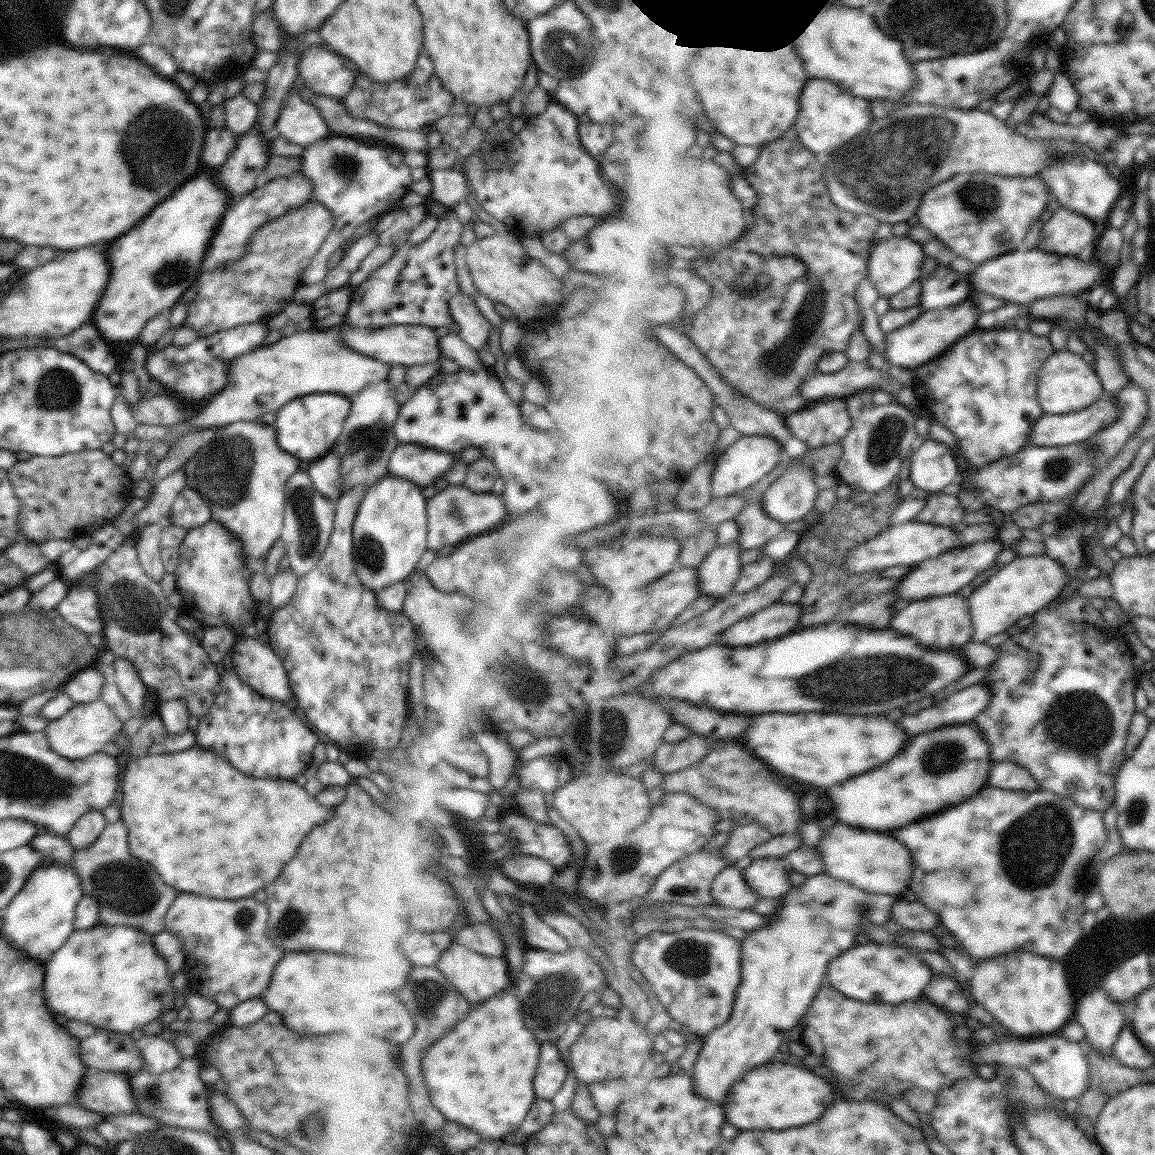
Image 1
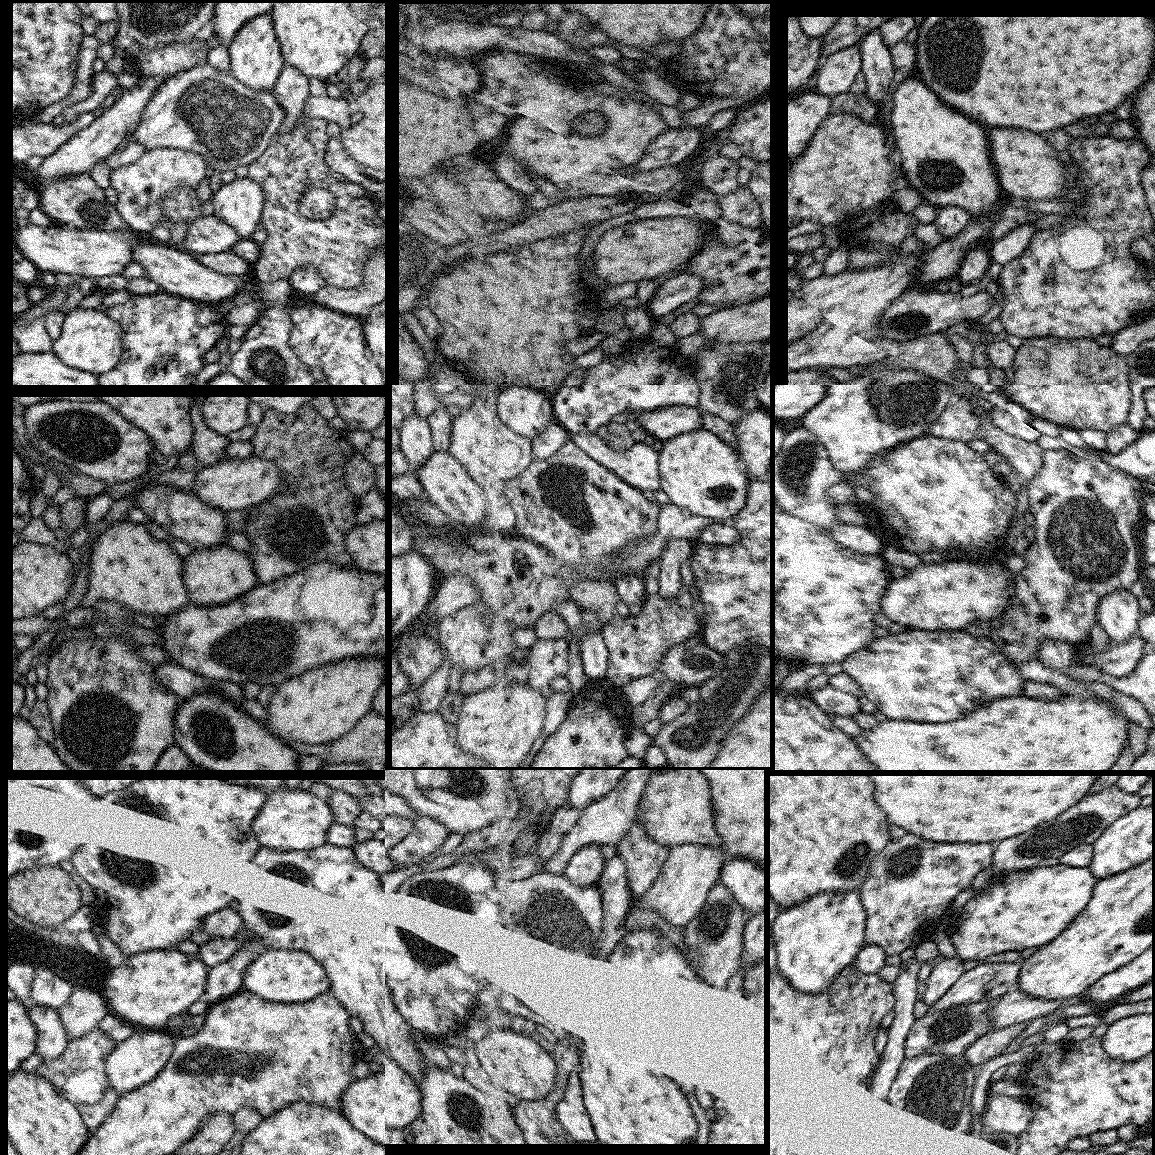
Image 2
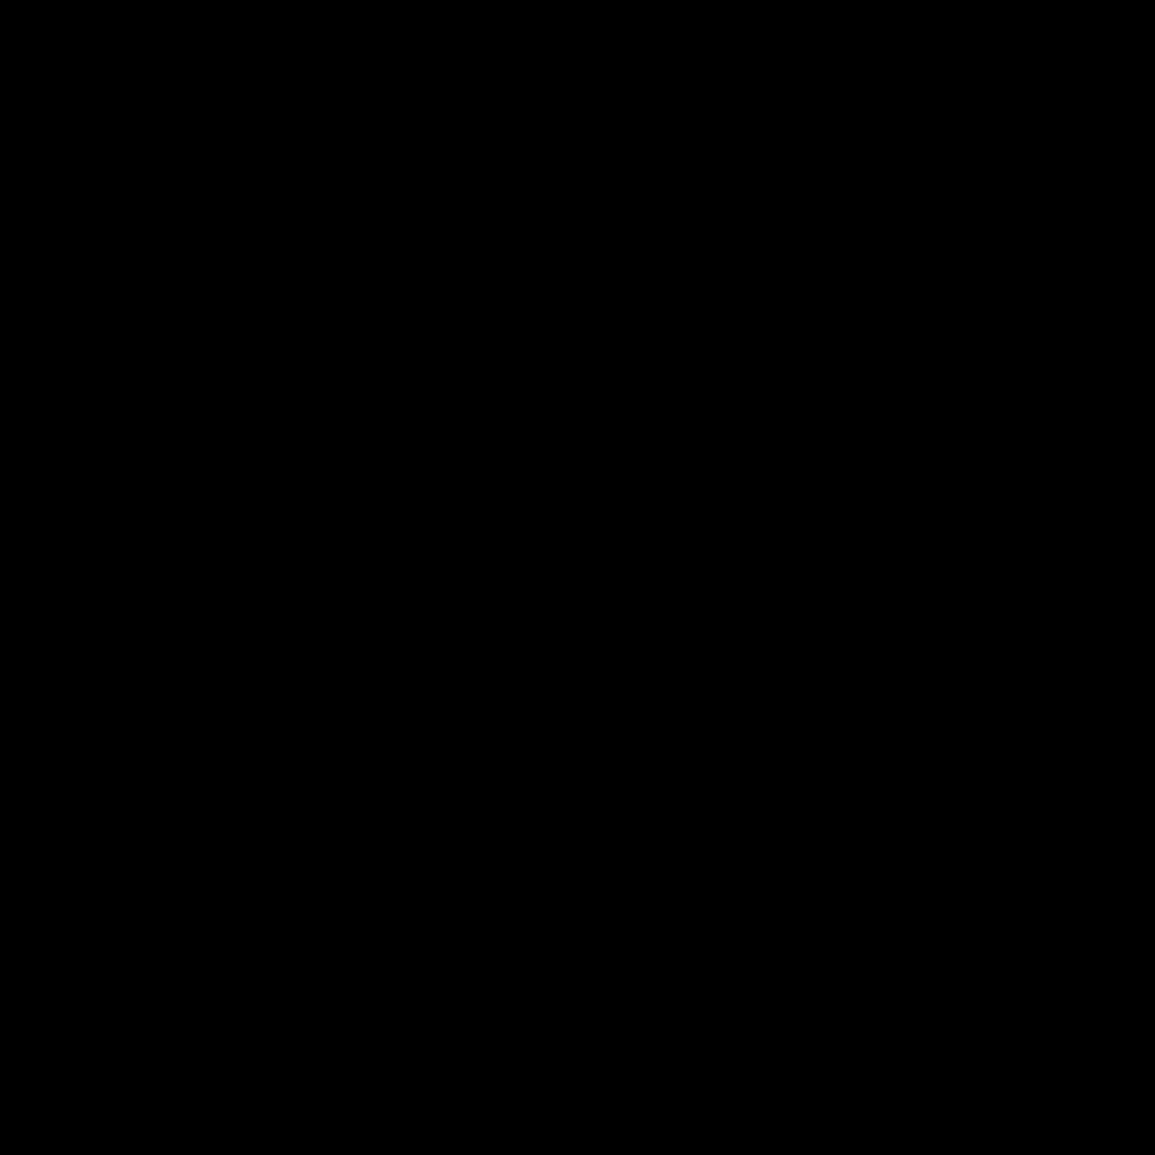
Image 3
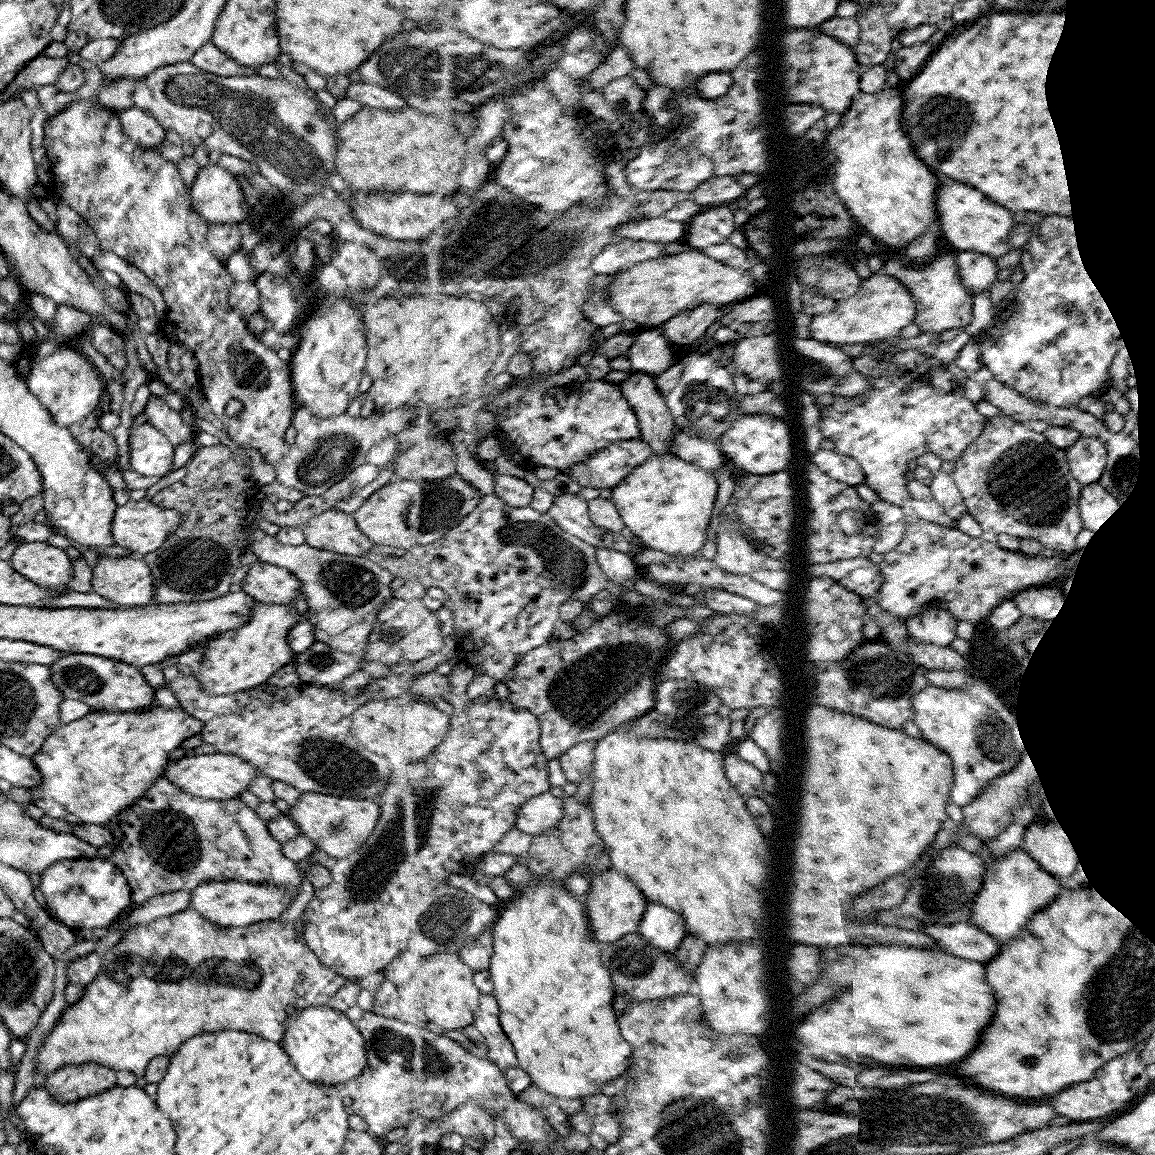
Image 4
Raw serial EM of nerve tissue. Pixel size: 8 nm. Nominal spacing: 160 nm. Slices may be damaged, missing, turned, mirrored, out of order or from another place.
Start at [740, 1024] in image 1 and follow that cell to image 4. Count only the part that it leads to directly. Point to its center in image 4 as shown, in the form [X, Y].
[173, 839]

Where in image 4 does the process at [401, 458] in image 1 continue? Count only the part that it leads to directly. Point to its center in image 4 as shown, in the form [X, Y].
[606, 470]

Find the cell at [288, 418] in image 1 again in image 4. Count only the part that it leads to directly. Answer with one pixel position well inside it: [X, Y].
[762, 445]

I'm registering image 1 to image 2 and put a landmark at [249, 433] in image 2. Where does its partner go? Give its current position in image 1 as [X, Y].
[910, 494]

